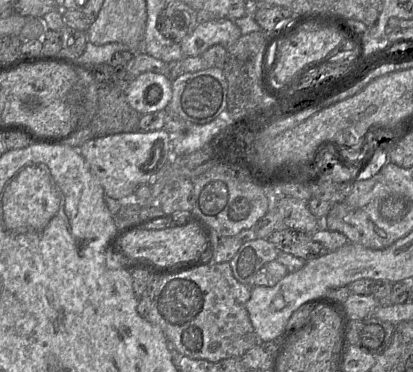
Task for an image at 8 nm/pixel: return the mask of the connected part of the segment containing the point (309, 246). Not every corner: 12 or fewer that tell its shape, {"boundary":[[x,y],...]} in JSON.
{"boundary":[[278,230],[266,239],[279,252],[310,260],[325,253],[311,233]]}

